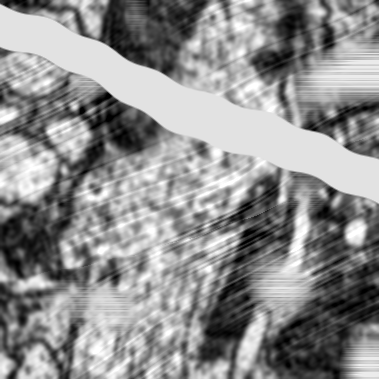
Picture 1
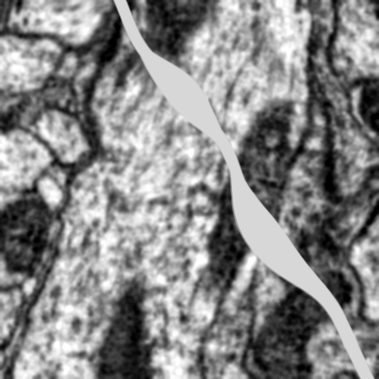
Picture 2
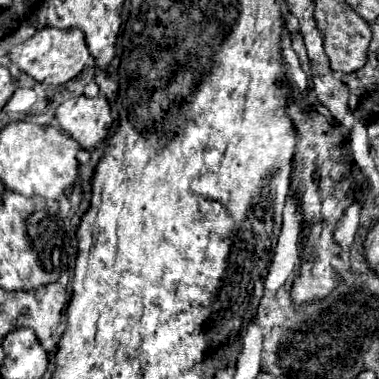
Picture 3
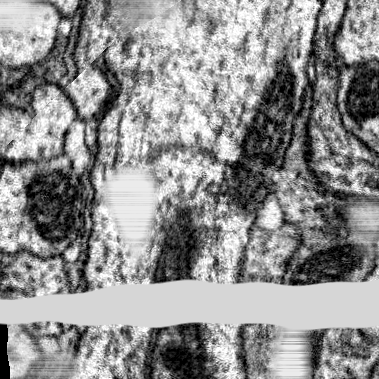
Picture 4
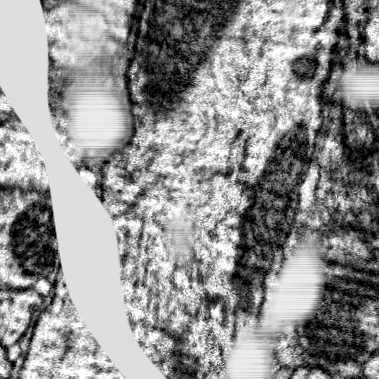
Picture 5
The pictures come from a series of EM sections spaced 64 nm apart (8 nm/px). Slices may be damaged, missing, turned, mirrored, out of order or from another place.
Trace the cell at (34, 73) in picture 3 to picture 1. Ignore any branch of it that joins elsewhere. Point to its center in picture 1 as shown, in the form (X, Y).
(31, 71)

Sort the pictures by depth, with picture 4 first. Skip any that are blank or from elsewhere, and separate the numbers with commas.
4, 2, 5, 1, 3

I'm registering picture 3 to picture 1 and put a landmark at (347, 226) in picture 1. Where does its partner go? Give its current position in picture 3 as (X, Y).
(337, 219)

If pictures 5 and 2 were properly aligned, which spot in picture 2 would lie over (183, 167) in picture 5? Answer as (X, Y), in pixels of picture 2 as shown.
(141, 194)

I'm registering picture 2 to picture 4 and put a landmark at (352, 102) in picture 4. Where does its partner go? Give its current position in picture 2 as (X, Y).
(366, 113)

